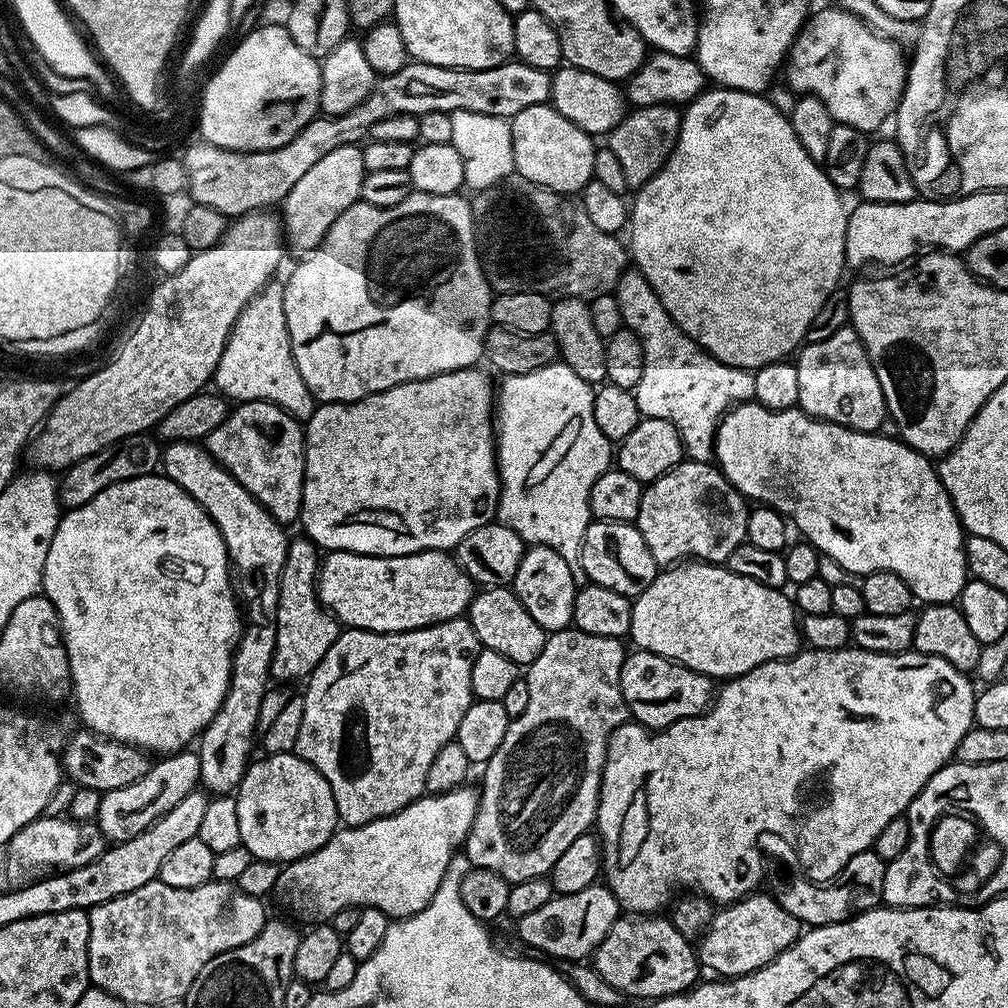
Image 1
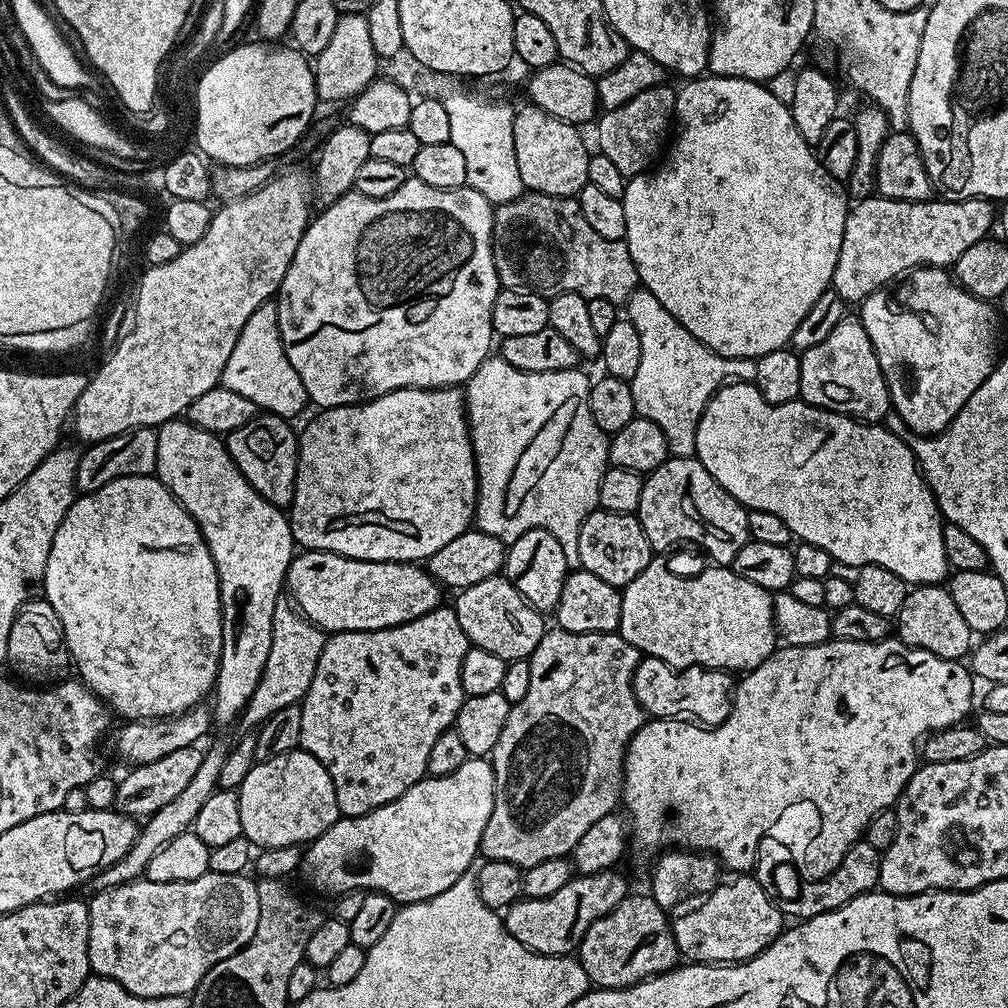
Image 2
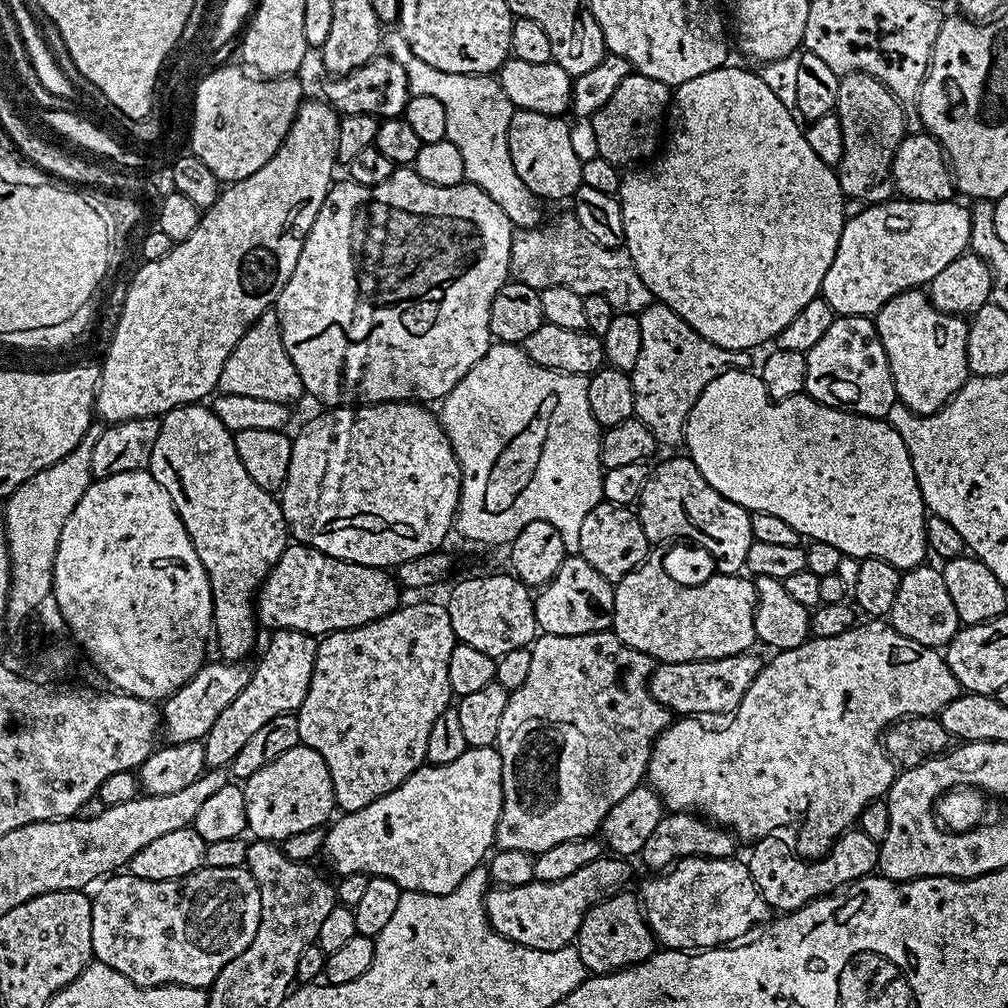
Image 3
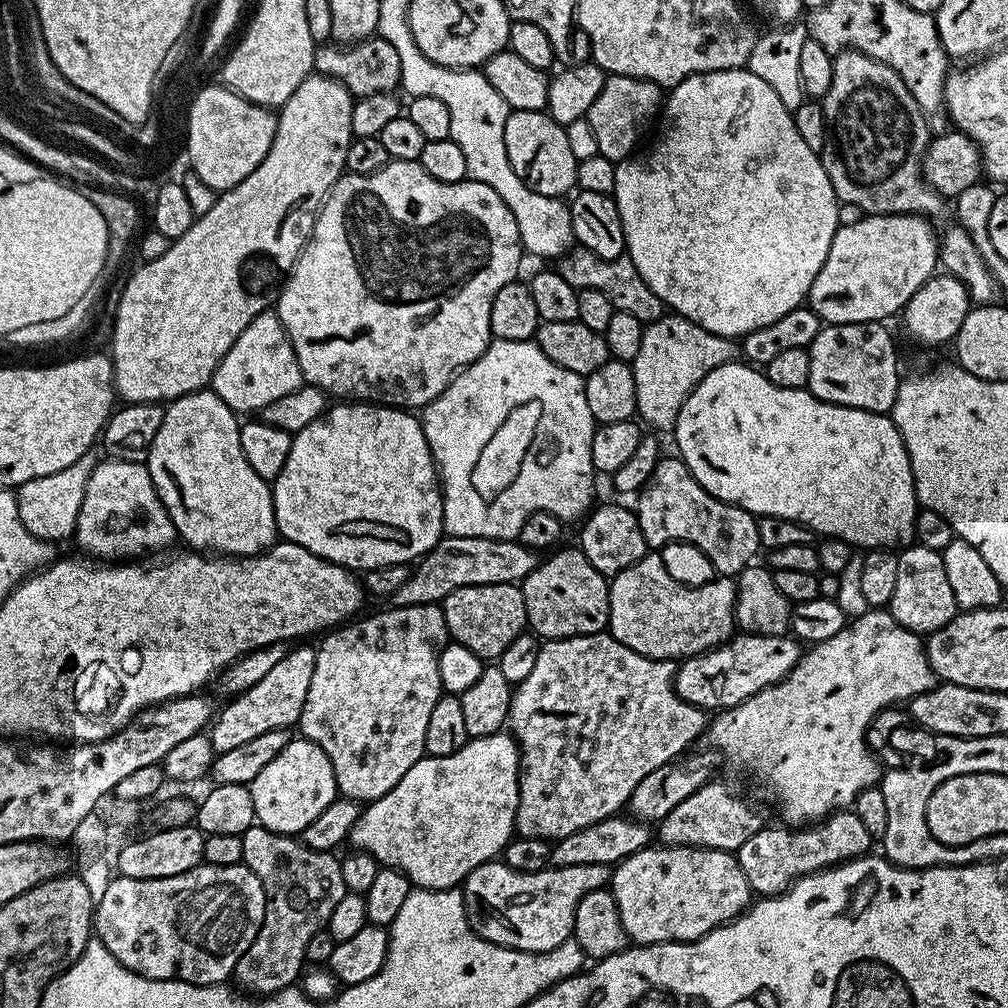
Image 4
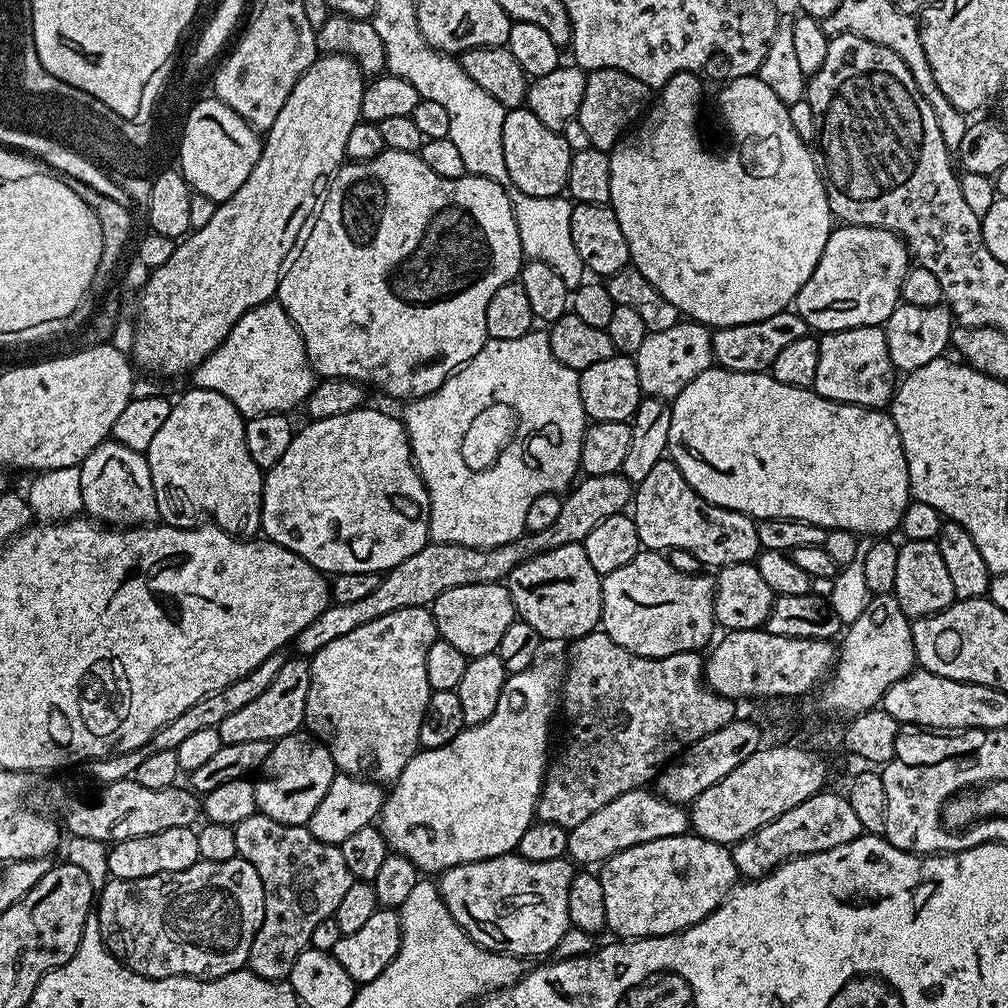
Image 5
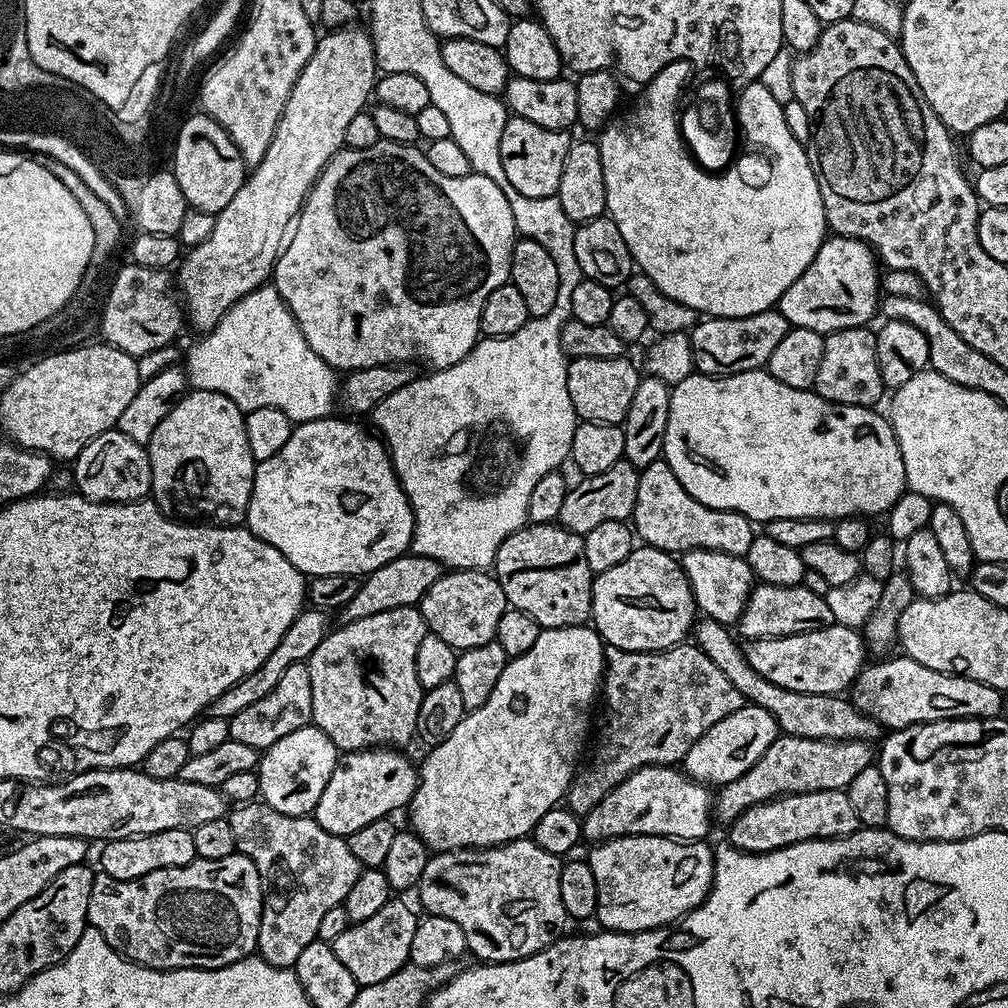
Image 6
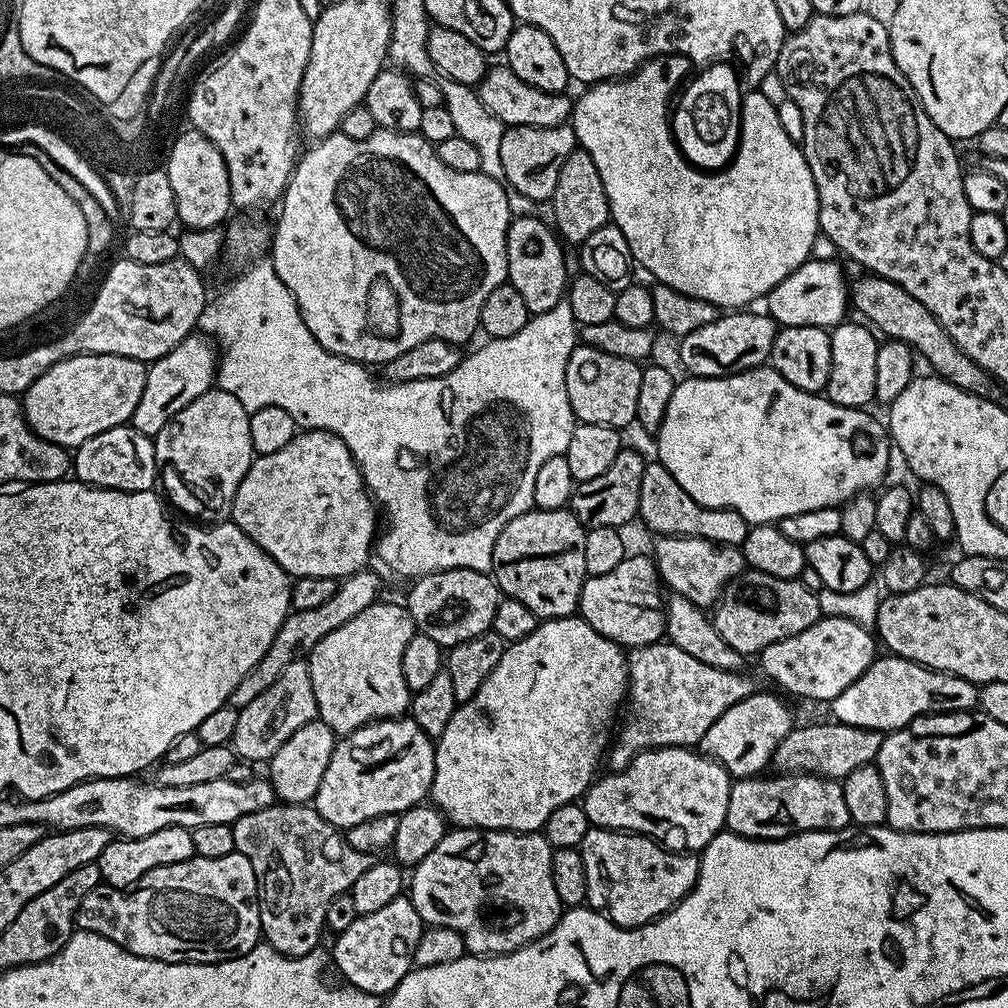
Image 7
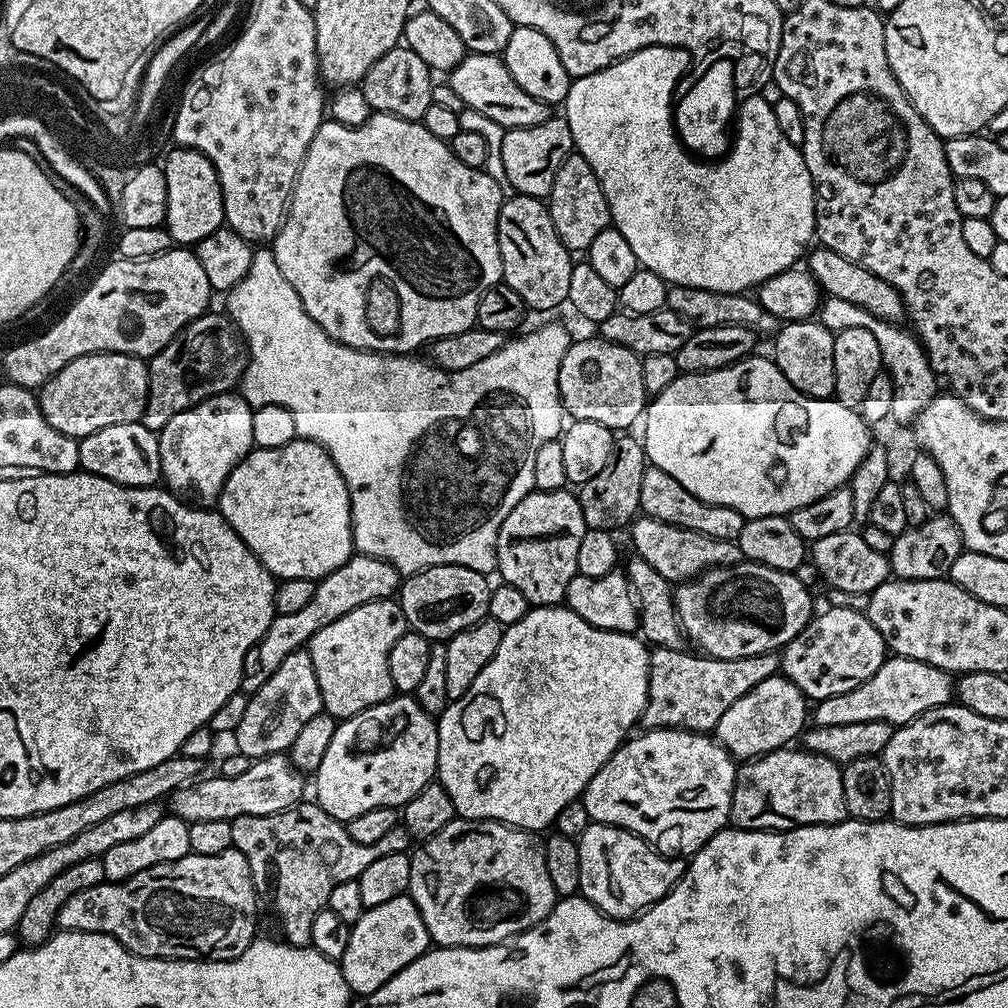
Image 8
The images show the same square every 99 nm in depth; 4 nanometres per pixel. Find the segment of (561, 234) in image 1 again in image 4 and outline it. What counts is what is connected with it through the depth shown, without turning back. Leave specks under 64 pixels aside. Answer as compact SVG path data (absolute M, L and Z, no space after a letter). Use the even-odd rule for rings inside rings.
M576 246L559 261L558 271L562 278L566 278L566 282L570 282L570 286L578 290L602 290L602 294L610 298L618 312L634 314L634 318L638 318L645 326L653 324L665 315L666 305L660 301L658 294L654 294L654 290L650 290L650 286L646 286L642 274L638 274L634 262L629 260L627 255L619 256L617 260L603 260L590 254L590 250Z

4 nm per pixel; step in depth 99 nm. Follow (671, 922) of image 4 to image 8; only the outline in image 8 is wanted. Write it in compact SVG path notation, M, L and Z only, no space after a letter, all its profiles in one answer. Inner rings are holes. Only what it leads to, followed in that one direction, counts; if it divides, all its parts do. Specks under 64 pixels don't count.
M595 822L589 823L588 829L578 838L578 862L582 866L579 895L613 920L631 920L645 908L657 904L683 878L686 867L683 859L662 855L647 840L627 832L625 828Z

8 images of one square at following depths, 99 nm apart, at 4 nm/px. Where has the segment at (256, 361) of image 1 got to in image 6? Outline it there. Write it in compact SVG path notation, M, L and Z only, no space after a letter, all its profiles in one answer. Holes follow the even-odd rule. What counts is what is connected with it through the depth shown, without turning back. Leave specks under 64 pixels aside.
M275 286L256 288L234 302L234 306L226 310L226 314L213 326L212 331L201 335L199 339L189 350L188 364L186 363L188 383L193 389L220 392L245 414L262 410L262 406L274 406L285 412L294 422L322 420L333 411L338 400L337 369L322 362L322 358L318 358L318 354L310 350L292 311L284 305L284 299L280 297Z

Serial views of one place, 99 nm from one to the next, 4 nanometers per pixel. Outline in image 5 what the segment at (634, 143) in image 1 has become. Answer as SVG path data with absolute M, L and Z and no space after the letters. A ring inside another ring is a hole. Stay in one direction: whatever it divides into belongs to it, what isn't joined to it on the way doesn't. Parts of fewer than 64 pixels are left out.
M593 68L586 78L586 94L582 94L582 106L576 120L591 147L611 153L623 141L629 129L645 115L649 104L650 90L638 82L634 74L626 74L617 68Z

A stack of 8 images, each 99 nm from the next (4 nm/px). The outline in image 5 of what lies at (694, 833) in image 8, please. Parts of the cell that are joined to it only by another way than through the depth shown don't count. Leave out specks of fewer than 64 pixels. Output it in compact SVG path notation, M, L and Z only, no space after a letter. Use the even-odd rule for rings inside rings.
M647 787L635 788L626 794L618 794L618 798L606 802L602 810L594 810L586 822L578 822L578 826L568 829L568 856L580 866L600 866L630 846L654 842L654 838L682 836L689 828L687 811L681 805L671 804Z

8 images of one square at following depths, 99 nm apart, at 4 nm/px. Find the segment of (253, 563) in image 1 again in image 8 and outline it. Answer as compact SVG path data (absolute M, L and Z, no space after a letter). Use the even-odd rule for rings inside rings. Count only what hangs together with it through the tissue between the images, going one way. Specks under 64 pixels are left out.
M231 391L203 400L190 410L182 410L182 414L174 414L158 433L160 475L167 491L197 508L211 509L220 499L230 470L254 447L253 411L243 396Z

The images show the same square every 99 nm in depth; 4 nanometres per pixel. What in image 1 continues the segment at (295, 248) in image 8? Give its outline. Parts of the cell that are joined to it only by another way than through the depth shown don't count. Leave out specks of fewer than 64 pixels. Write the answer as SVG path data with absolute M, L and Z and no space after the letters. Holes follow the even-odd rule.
M412 191L406 198L402 198L402 202L398 202L398 206L386 206L379 208L378 206L370 206L363 202L357 202L354 206L350 206L350 210L346 210L334 222L334 226L330 226L328 233L324 235L324 241L315 248L313 252L301 255L300 260L296 264L296 269L289 274L288 280L283 281L284 285L284 309L286 310L286 330L290 334L290 346L294 354L294 362L298 362L298 374L302 374L302 382L306 382L308 389L312 391L317 401L326 404L353 404L362 398L366 398L370 394L378 394L382 390L390 390L399 384L406 382L414 382L422 378L430 378L438 374L446 374L454 370L462 370L463 368L471 368L481 363L484 354L484 339L490 327L492 318L492 298L493 291L488 287L488 280L484 276L484 271L480 265L480 253L476 246L476 227L474 226L474 218L472 217L472 205L467 199L463 200L463 195L453 194L451 196L443 196L442 194L426 194L425 192Z

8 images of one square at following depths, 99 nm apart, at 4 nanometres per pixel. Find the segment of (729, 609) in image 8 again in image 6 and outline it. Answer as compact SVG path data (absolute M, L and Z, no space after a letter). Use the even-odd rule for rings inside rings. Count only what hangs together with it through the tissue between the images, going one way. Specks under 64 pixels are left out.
M757 583L753 587L748 604L738 621L739 635L745 641L774 638L775 636L793 636L810 630L818 630L832 624L830 606L826 606L824 597L806 590L803 584L798 586L770 586Z

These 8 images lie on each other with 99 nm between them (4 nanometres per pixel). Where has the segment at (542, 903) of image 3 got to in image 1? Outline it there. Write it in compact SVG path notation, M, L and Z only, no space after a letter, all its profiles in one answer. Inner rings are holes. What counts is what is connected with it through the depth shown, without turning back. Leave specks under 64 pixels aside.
M597 882L586 886L586 890L578 894L553 895L552 900L546 902L546 906L519 917L520 940L540 952L545 952L540 953L545 957L557 956L558 959L564 960L563 962L580 962L591 957L602 938L610 934L610 926L614 926L614 922L620 919L621 915L621 906L608 885Z

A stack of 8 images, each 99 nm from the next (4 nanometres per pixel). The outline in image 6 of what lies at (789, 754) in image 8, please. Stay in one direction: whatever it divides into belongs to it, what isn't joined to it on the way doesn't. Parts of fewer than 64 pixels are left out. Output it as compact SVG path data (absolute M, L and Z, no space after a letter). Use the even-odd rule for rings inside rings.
M818 790L817 792L803 792L802 794L790 794L779 796L777 800L767 800L765 804L750 806L740 817L727 829L727 843L740 852L773 852L786 846L794 846L798 842L807 840L833 840L839 836L849 836L859 832L862 825L858 822L858 814L850 807L850 798L844 790Z

